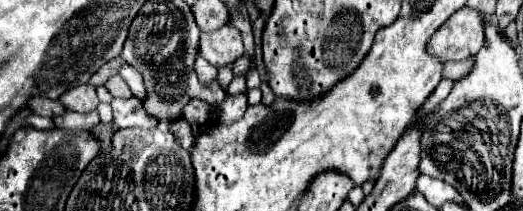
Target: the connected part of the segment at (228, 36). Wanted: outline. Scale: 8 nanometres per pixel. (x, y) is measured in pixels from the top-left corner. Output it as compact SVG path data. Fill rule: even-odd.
M224 25L214 33L200 33L200 55L214 67L232 67L244 55L240 31L234 25Z

